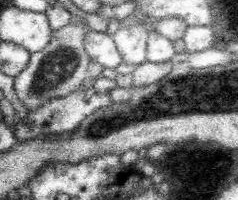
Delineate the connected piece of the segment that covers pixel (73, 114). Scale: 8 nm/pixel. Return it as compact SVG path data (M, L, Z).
M83 87L73 91L66 97L47 101L36 111L30 112L29 117L34 121L32 129L27 129L21 122L16 122L16 141L51 134L70 134L78 123L90 115L92 111L113 103L108 91L94 92L93 88L84 90Z

